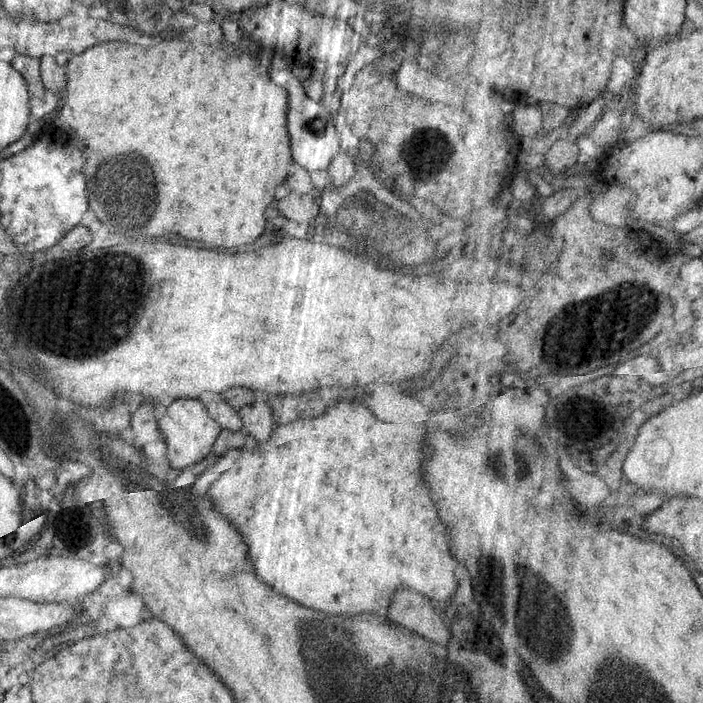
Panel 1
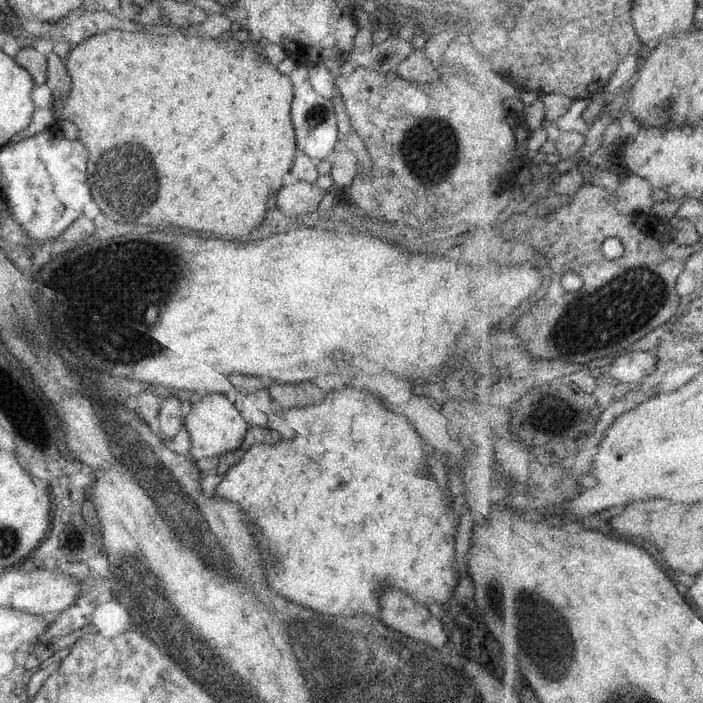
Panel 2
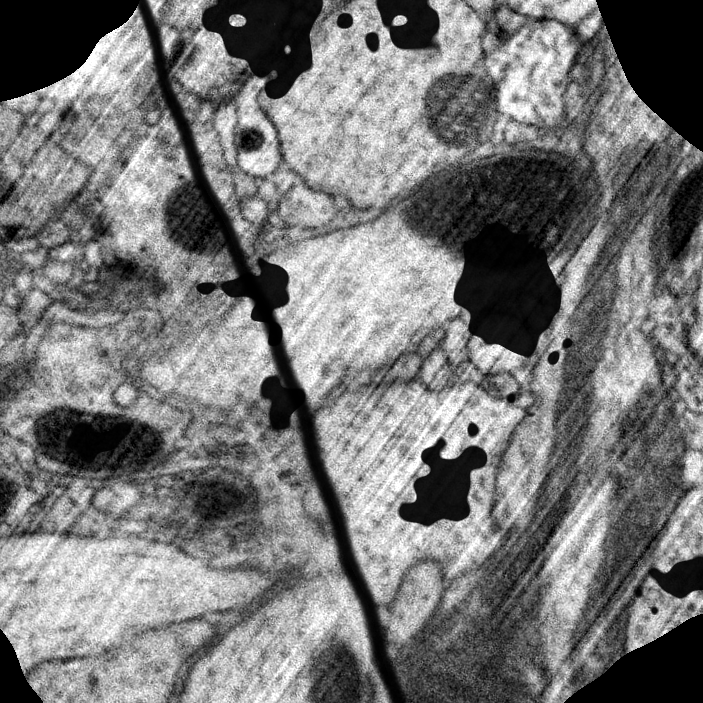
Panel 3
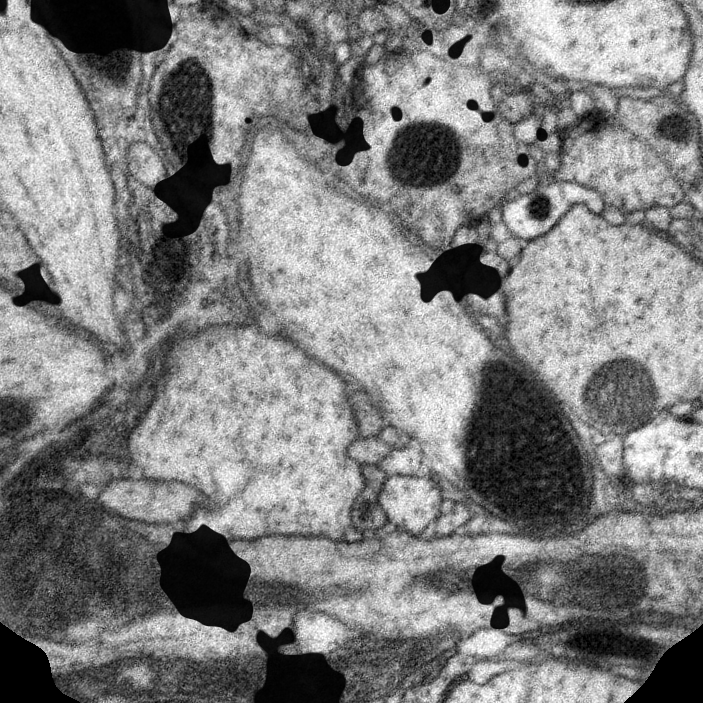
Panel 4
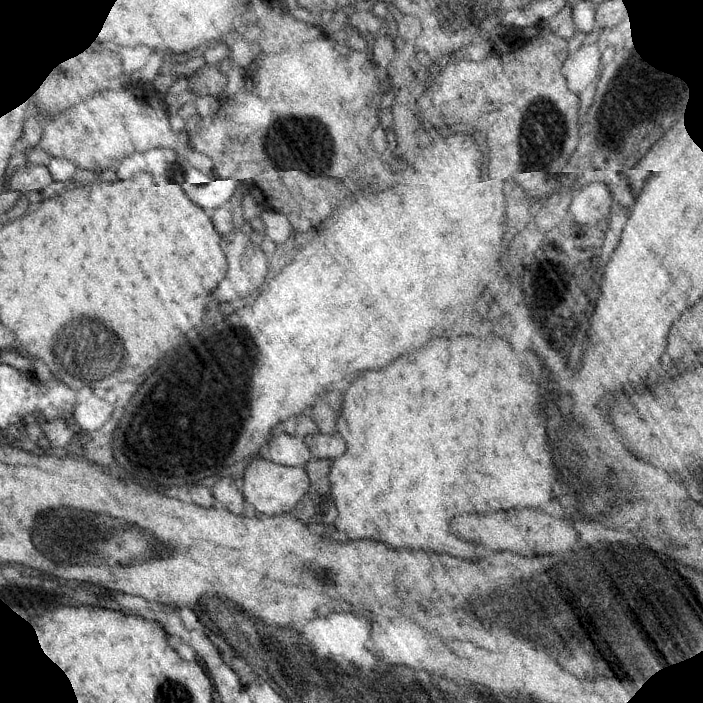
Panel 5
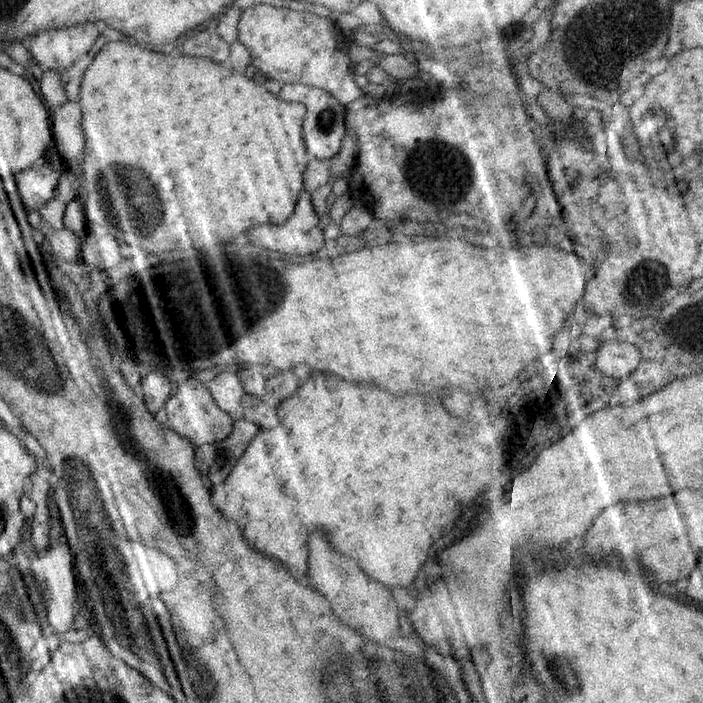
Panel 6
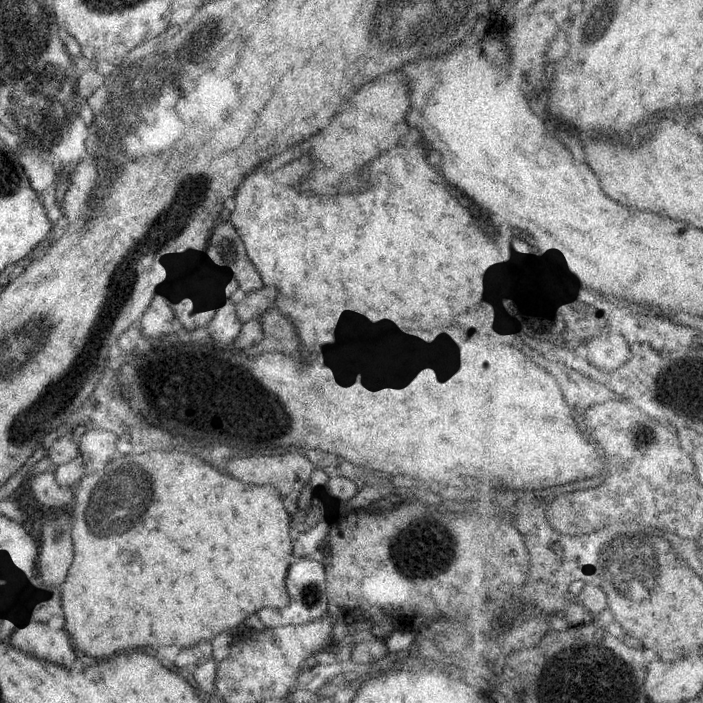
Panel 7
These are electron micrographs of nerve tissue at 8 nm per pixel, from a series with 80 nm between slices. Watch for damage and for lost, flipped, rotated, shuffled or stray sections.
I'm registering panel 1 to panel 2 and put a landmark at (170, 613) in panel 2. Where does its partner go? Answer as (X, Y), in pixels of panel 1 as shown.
(172, 604)

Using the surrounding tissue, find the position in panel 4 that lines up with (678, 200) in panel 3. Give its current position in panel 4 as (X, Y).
(590, 628)

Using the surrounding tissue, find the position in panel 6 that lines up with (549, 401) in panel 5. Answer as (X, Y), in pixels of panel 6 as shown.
(468, 516)

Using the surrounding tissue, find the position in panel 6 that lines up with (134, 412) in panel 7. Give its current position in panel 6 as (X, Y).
(138, 287)

